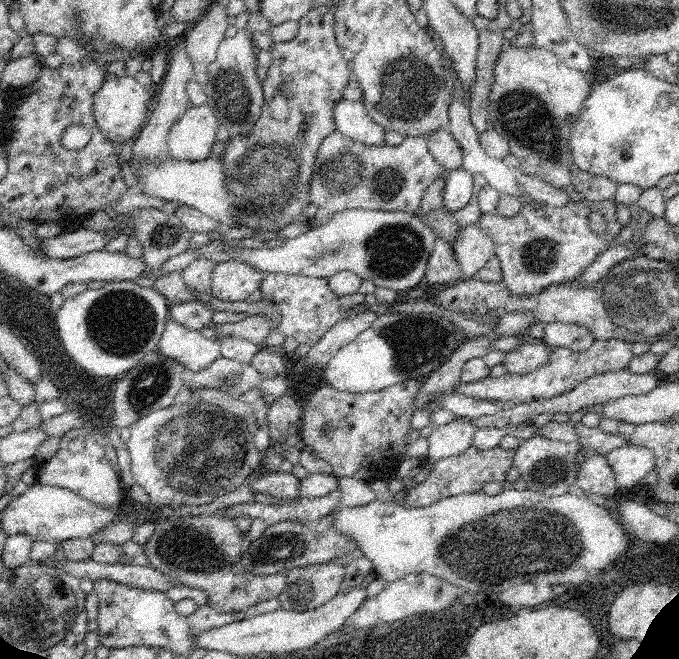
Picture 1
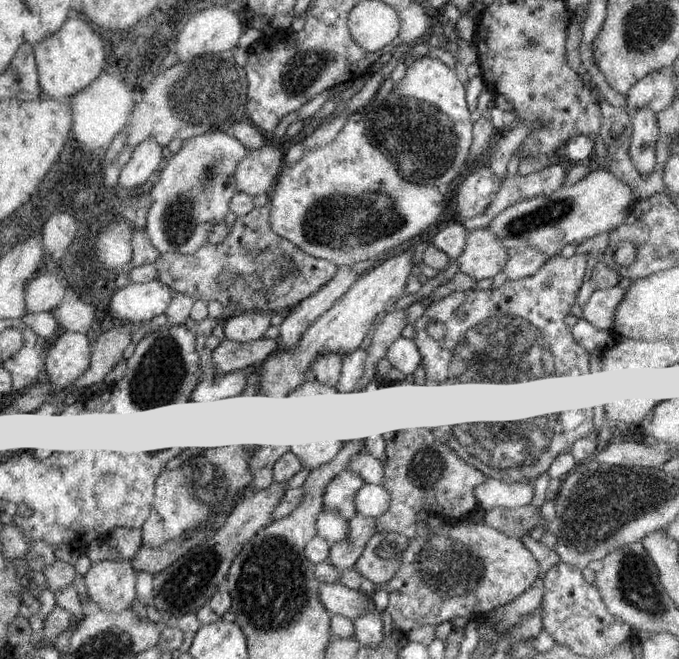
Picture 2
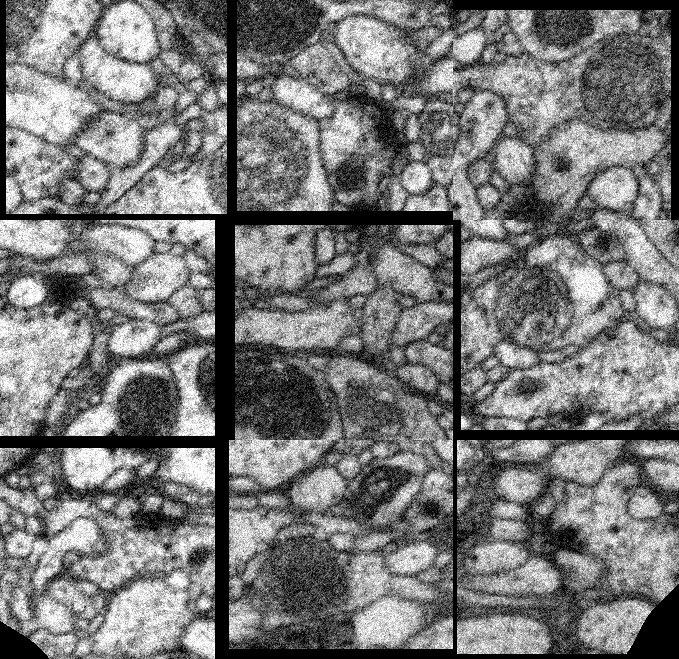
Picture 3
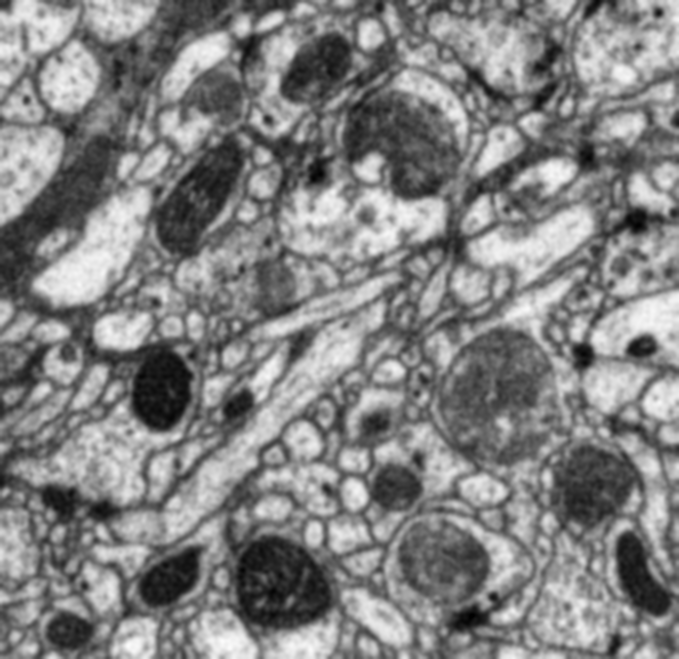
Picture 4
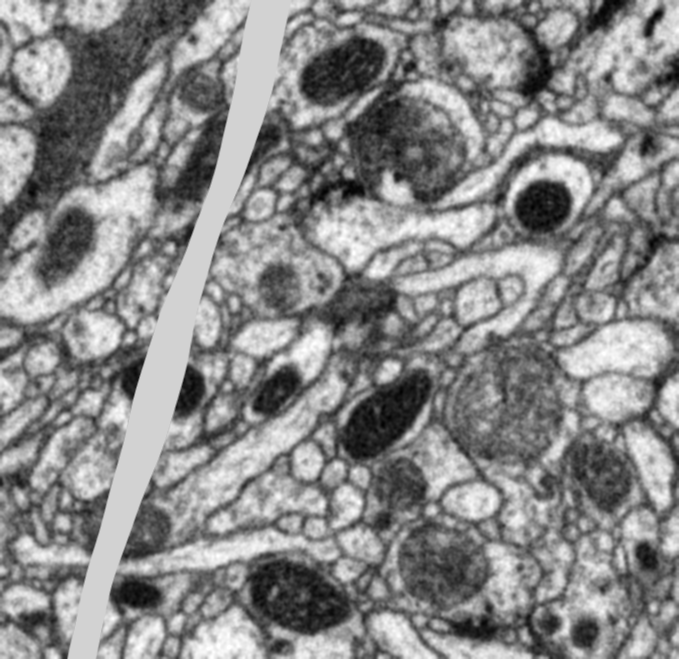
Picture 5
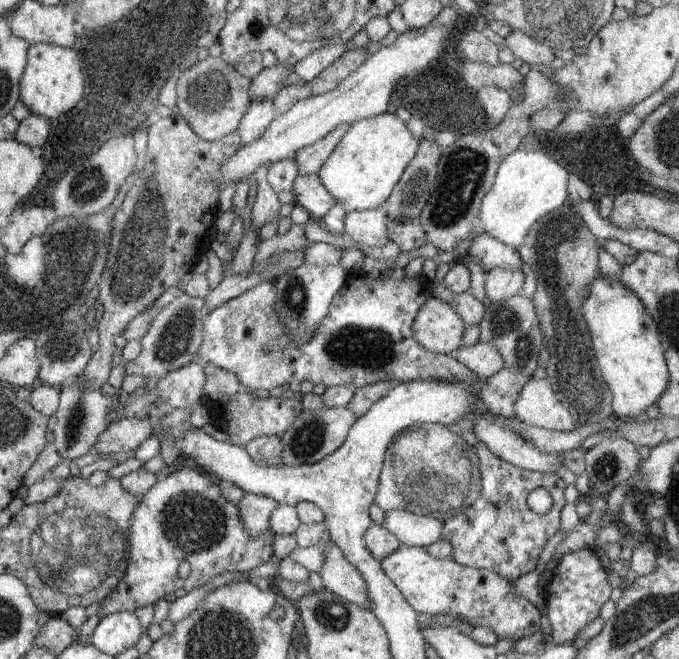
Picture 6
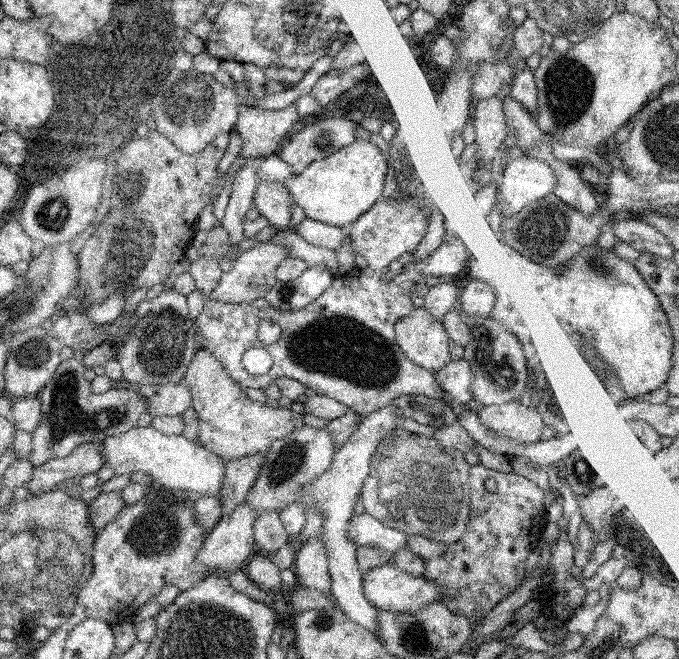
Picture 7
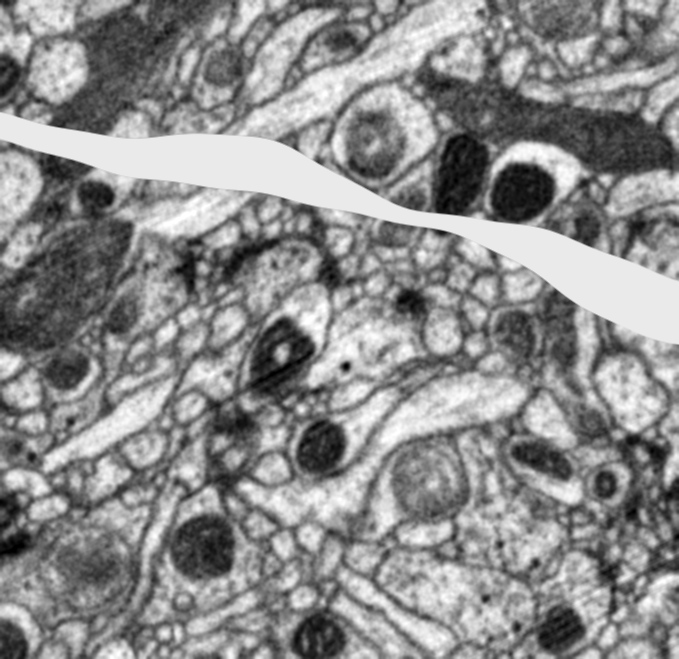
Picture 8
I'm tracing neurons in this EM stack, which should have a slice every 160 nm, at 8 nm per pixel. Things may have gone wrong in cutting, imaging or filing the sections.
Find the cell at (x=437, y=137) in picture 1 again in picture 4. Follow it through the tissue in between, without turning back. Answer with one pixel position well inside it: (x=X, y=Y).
(x=346, y=533)

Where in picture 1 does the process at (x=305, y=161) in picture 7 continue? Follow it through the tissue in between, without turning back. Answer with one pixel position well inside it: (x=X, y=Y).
(x=286, y=484)

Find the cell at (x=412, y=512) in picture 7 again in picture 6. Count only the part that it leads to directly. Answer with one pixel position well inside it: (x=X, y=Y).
(x=428, y=470)

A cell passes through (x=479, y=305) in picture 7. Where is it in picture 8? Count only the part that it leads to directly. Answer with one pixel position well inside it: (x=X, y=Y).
(x=525, y=287)

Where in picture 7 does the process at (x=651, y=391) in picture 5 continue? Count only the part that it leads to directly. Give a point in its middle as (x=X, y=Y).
(x=523, y=424)

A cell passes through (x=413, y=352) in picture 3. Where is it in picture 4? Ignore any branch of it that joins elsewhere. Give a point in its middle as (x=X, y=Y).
(x=217, y=387)

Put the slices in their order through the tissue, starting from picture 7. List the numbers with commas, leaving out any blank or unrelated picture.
7, 6, 8, 1, 5, 4, 2, 3

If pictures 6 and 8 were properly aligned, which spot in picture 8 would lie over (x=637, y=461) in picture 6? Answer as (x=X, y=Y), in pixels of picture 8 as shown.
(x=633, y=475)

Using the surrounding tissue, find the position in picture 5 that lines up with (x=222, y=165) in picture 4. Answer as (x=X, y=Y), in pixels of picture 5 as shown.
(x=208, y=161)

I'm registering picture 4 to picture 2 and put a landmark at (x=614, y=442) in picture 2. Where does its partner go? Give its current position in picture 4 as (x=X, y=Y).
(x=613, y=428)

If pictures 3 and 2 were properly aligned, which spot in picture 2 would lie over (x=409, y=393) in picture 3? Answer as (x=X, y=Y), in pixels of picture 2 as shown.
(x=253, y=306)

